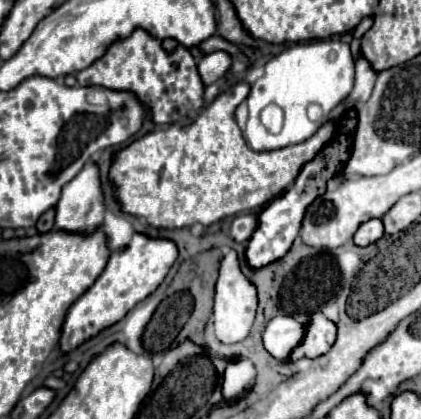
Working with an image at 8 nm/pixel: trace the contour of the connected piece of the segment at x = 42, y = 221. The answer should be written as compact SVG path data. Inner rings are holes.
M51 208L51 210L47 210L47 212L39 218L39 222L37 222L37 232L39 232L39 234L51 232L51 230L53 230L53 218L55 218L55 210Z

